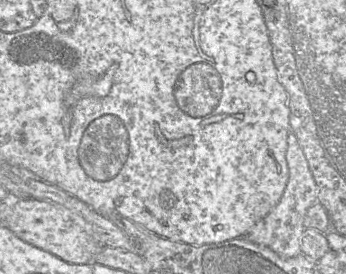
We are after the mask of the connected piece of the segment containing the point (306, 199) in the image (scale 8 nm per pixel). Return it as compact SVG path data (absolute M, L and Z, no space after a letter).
M289 133L286 161L289 178L278 204L245 234L246 240L267 247L281 257L292 258L301 253L301 237L306 229L304 219L308 209L318 203L318 190L308 162L296 138Z

